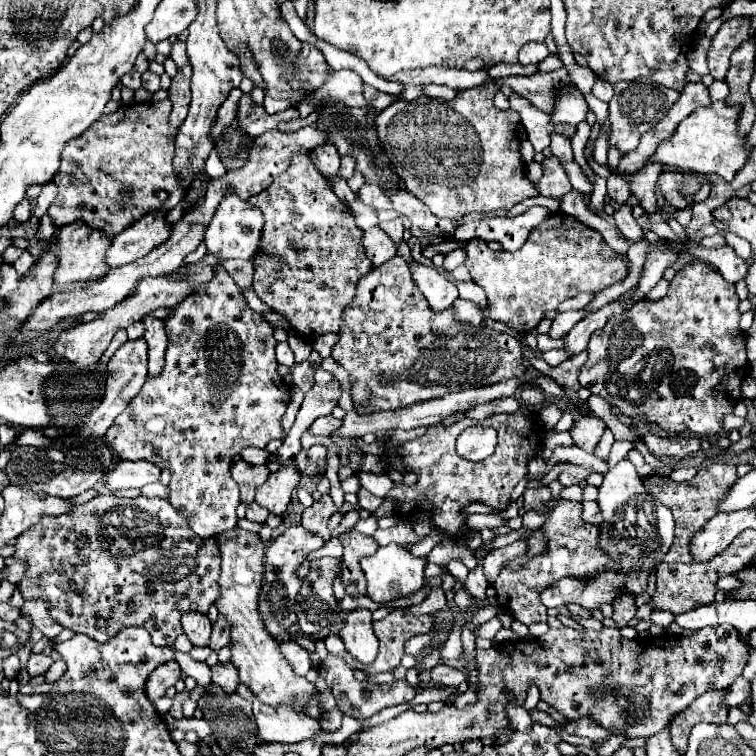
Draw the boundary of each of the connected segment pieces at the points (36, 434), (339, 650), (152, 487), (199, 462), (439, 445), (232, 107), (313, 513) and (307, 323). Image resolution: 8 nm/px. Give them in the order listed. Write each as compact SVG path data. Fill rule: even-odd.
M25 430L15 436L17 446L35 446L35 448L49 448L51 440L45 438L41 430Z
M329 634L329 636L325 638L325 646L327 646L327 650L329 650L331 654L335 654L335 656L339 656L339 658L345 658L345 644L339 640L339 636Z
M155 482L141 488L141 494L147 497L160 497L166 499L169 496L169 490L165 485Z
M223 266L215 268L215 276L201 284L197 288L197 292L193 296L189 296L187 300L183 300L181 304L177 304L171 312L171 316L165 320L165 328L169 334L169 344L167 344L167 352L165 352L165 366L157 376L147 376L147 382L143 384L141 392L135 396L133 402L129 402L129 406L115 418L115 422L111 424L111 428L105 434L107 444L111 444L111 448L119 454L119 458L123 460L149 460L153 464L157 464L159 468L169 468L171 470L171 482L169 482L169 490L171 496L167 498L171 502L171 506L183 514L189 522L189 528L199 534L201 538L211 538L217 534L225 534L227 530L233 530L237 526L237 504L239 504L239 486L237 482L231 478L231 460L235 454L239 454L243 448L250 446L265 449L269 440L281 440L285 436L283 426L281 426L281 418L287 410L287 404L291 400L289 394L289 386L283 382L283 378L277 374L277 360L275 360L275 344L277 340L273 338L273 326L269 326L269 322L263 320L261 314L253 312L243 294L239 292L237 284L233 282L233 278L227 274L227 270Z
M521 406L515 414L491 416L487 424L491 424L497 430L499 446L495 454L483 462L463 460L455 452L457 436L467 426L473 426L473 420L469 418L463 418L451 426L443 426L443 424L429 426L423 436L403 442L397 448L397 460L401 460L403 466L389 464L385 472L395 484L391 496L395 498L397 512L403 520L411 520L411 522L427 520L439 530L443 530L445 534L463 538L467 536L467 516L463 510L469 504L479 502L495 510L509 508L513 488L527 474L527 462L533 460L541 450L541 424L533 406ZM409 472L417 474L417 482L413 486L407 486L403 482L405 474Z
M239 87L233 88L229 93L229 98L227 98L219 108L217 118L210 134L213 141L220 139L224 128L227 128L229 125L231 125L233 120L236 118L237 102L242 95L243 92Z
M321 496L319 502L315 502L311 508L305 508L303 514L301 514L301 524L303 528L311 530L311 532L319 532L325 540L331 538L331 532L329 532L329 518L335 514L335 512L341 512L341 514L347 514L351 512L353 506L343 502L343 506L335 506L331 496Z
M307 154L295 156L291 166L283 176L273 180L269 188L249 198L251 204L263 210L265 226L259 248L263 248L269 256L279 256L285 264L277 264L273 258L259 258L255 260L255 276L253 276L253 290L255 294L273 310L283 314L293 330L305 338L317 338L327 332L337 332L343 322L343 312L355 298L355 288L361 276L373 270L373 264L363 252L361 236L363 232L357 228L351 210L343 204L335 192L329 188L325 176L317 172L317 168L307 160Z

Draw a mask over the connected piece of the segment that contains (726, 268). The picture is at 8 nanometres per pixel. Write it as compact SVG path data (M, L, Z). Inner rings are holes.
M695 246L693 248L693 256L697 260L703 260L703 262L715 266L723 274L723 278L733 282L733 284L737 284L739 280L743 280L747 276L745 260L741 260L731 246L723 246L723 248L701 248L701 246Z

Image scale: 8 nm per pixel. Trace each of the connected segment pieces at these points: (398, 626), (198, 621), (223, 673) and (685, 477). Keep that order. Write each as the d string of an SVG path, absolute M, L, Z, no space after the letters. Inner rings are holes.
M395 610L387 618L373 622L373 628L379 638L379 654L375 658L375 664L371 664L371 668L365 668L365 672L393 672L393 668L401 662L403 642L413 634L431 630L431 616L407 616L403 610Z
M187 612L181 620L183 634L191 640L193 646L209 646L211 622L207 616L199 616L199 612Z
M217 664L215 668L213 668L213 682L221 688L221 690L225 690L227 694L233 694L235 690L237 690L237 686L239 686L239 676L237 676L239 672L235 672L235 666L233 664L227 664L227 666L221 666L221 664Z
M683 468L683 470L673 470L673 472L669 474L669 478L671 478L673 482L689 482L695 474L697 474L697 468Z

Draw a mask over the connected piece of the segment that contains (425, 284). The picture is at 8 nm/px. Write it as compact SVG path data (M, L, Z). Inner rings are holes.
M411 260L409 270L413 276L413 284L425 296L425 300L431 304L431 308L435 312L443 312L445 308L449 308L459 298L455 282L445 278L433 266L425 266L421 262Z

